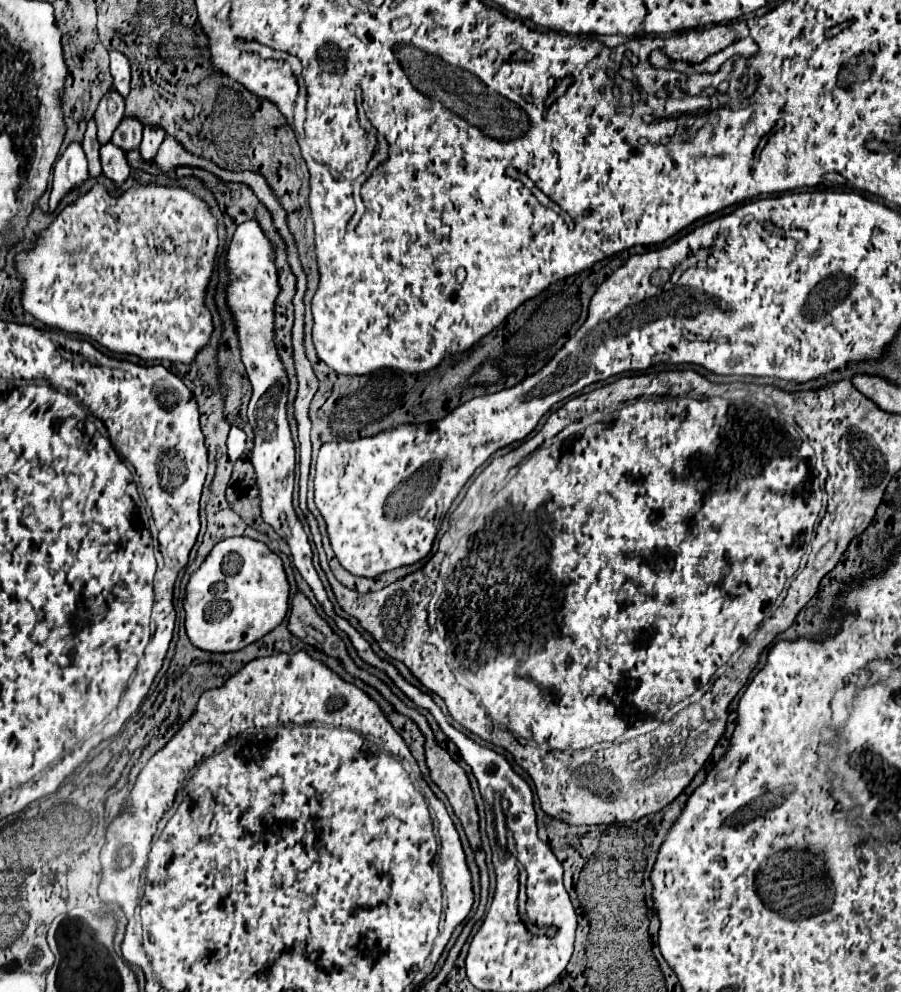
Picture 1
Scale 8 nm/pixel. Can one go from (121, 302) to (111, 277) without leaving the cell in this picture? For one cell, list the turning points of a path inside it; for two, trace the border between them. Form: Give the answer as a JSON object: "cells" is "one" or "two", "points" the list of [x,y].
{"cells":"one","points":[[118,298]]}

